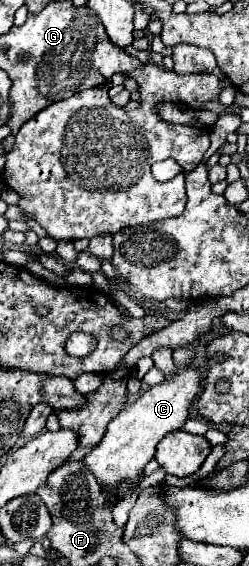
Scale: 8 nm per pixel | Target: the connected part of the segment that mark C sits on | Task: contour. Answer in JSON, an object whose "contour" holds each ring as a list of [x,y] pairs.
{"contour":[[[182,367],[180,373],[174,373],[160,385],[150,387],[134,403],[126,405],[126,409],[118,417],[110,421],[104,439],[96,445],[92,453],[82,459],[88,469],[98,477],[98,483],[106,493],[112,493],[116,485],[124,479],[136,479],[144,465],[154,457],[156,445],[164,439],[164,435],[168,431],[182,429],[190,415],[194,399],[198,399],[202,391],[202,379],[204,371],[200,367]]]}

